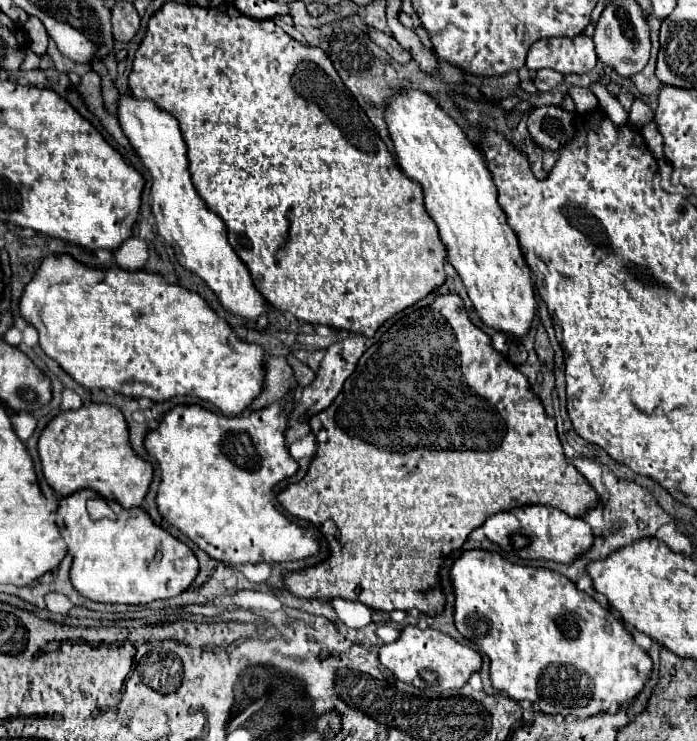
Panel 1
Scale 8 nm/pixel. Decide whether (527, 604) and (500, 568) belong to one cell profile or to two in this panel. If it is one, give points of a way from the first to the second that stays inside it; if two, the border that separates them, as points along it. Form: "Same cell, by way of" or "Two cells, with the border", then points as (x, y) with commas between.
Same cell, by way of (526, 604), (511, 586), (502, 579)

